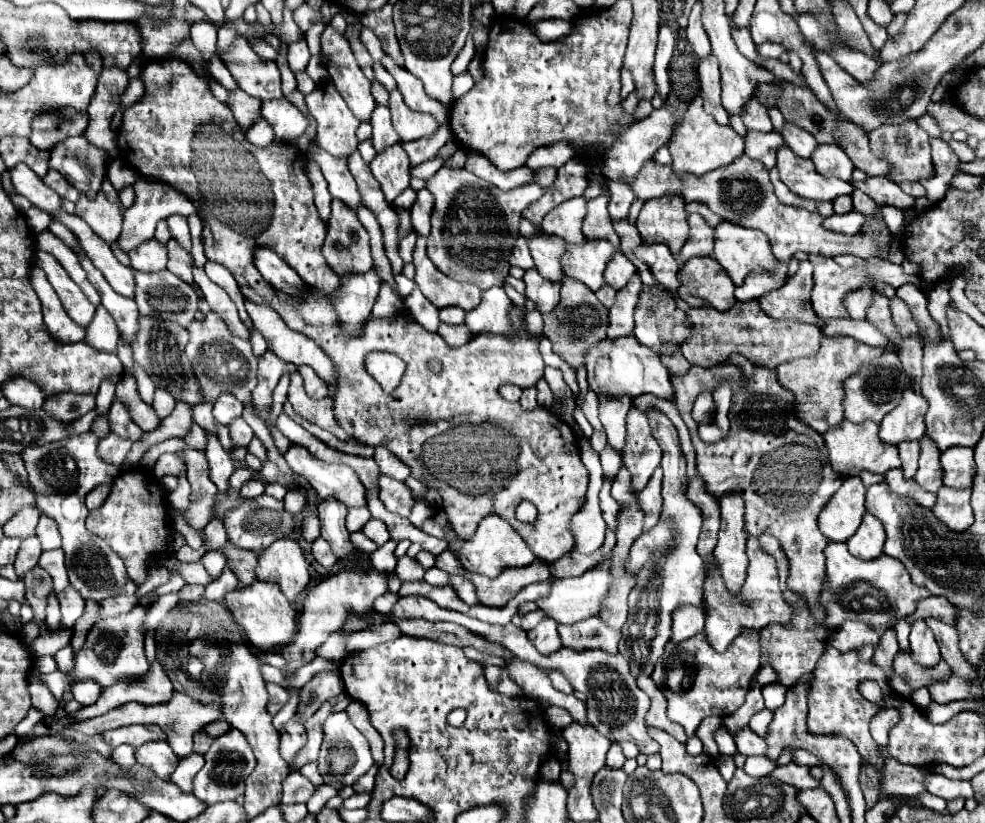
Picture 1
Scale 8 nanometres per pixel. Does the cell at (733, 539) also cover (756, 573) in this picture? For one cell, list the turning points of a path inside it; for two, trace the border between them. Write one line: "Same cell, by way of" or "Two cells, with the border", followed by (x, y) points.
Two cells, with the border (712, 558), (717, 559), (718, 569), (721, 571), (727, 588), (732, 593), (737, 593), (745, 581), (749, 565), (746, 553), (748, 535)

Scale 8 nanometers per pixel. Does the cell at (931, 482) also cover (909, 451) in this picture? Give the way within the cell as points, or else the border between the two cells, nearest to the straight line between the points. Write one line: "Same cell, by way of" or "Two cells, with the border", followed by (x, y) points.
Two cells, with the border (913, 479), (913, 476), (917, 473), (918, 470), (918, 461), (921, 455), (920, 441)

